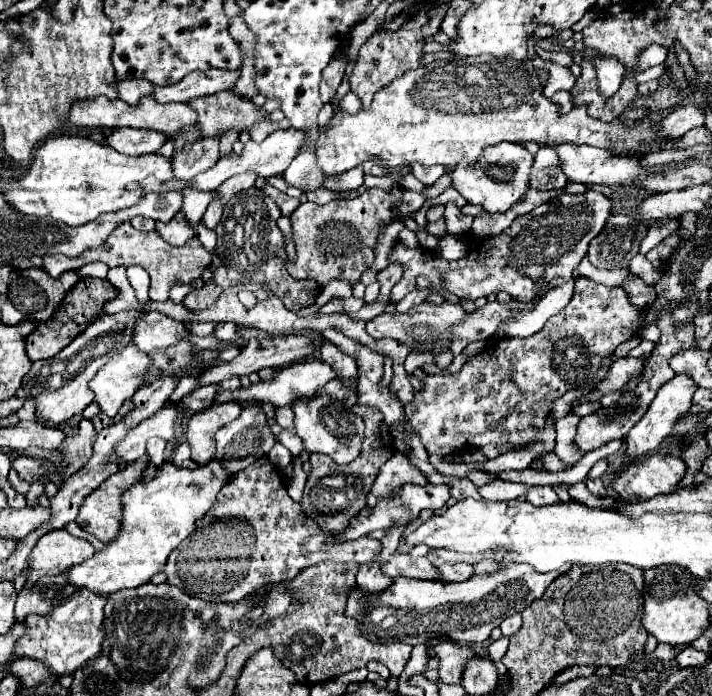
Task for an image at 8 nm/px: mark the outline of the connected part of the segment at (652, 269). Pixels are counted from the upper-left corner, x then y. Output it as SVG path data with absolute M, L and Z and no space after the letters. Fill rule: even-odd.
M637 254L630 262L629 269L631 273L637 275L645 283L653 286L655 281L659 280L660 272L656 266L651 263L645 255Z

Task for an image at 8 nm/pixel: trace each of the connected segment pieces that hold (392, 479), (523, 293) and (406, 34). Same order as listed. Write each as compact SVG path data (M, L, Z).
M395 451L395 455L381 467L371 493L377 499L385 499L393 495L393 491L399 491L405 483L425 485L427 477L417 467L413 467L401 451Z
M587 191L579 195L559 195L531 213L517 217L501 235L503 249L497 241L493 247L495 235L473 241L471 251L459 261L445 261L433 251L415 247L409 249L403 241L397 241L389 253L389 263L399 263L403 267L401 281L391 291L391 303L399 303L409 291L415 289L417 275L425 275L433 281L433 285L441 285L455 293L459 299L475 301L477 297L487 297L491 293L507 291L517 301L533 301L547 283L549 287L557 287L573 279L573 271L579 261L587 255L589 243L599 235L603 225L611 215L611 201L599 191Z
M427 5L415 17L407 19L401 31L379 31L361 45L357 63L353 67L353 73L349 75L349 85L351 85L351 91L357 93L357 97L361 99L363 107L369 107L367 103L371 101L369 95L375 95L375 91L379 91L397 77L401 77L405 71L421 67L419 65L423 55L421 39L425 39L427 35L435 35L439 31L443 17L445 17L443 9L439 9L437 5Z

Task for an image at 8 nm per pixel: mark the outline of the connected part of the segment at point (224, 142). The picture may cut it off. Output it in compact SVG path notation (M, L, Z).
M229 129L229 131L221 137L221 155L225 155L227 151L231 151L235 141L239 141L239 133L237 133L235 129Z

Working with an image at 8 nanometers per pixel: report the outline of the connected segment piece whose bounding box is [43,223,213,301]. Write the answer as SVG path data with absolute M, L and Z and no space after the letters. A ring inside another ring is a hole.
M121 223L113 235L107 239L105 245L97 247L97 249L91 249L91 251L85 251L81 253L79 257L67 257L67 255L47 255L43 257L43 269L51 275L51 277L59 277L61 273L65 271L75 271L87 263L95 263L95 261L103 261L107 267L115 267L115 265L141 265L149 277L151 277L151 299L155 301L165 301L169 297L169 291L171 287L177 283L177 281L193 281L193 279L199 279L201 277L201 271L203 267L209 265L211 261L211 253L203 249L203 245L193 237L189 239L185 245L181 247L173 247L169 245L167 241L161 239L161 235L157 231L149 231L149 233L143 233L143 231L137 231L131 227L131 223Z

